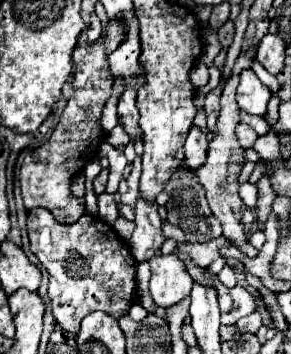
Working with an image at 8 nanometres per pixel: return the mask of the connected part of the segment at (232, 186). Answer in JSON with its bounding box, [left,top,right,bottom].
[196,45,258,257]

